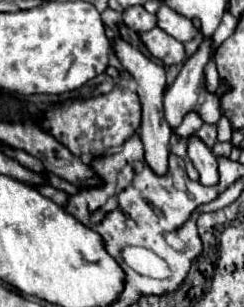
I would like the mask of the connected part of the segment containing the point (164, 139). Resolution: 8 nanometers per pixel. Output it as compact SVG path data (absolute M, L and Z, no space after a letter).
M115 38L113 50L119 58L119 62L123 64L123 68L133 76L133 80L137 82L137 94L141 100L141 108L143 108L143 116L141 116L141 126L139 126L139 136L143 140L145 146L145 160L151 166L151 170L155 174L165 174L167 172L167 156L169 156L169 136L171 136L171 128L163 116L163 94L165 94L165 68L153 60L149 60L147 56L143 56L139 50L135 50L131 44L127 44L121 38Z

